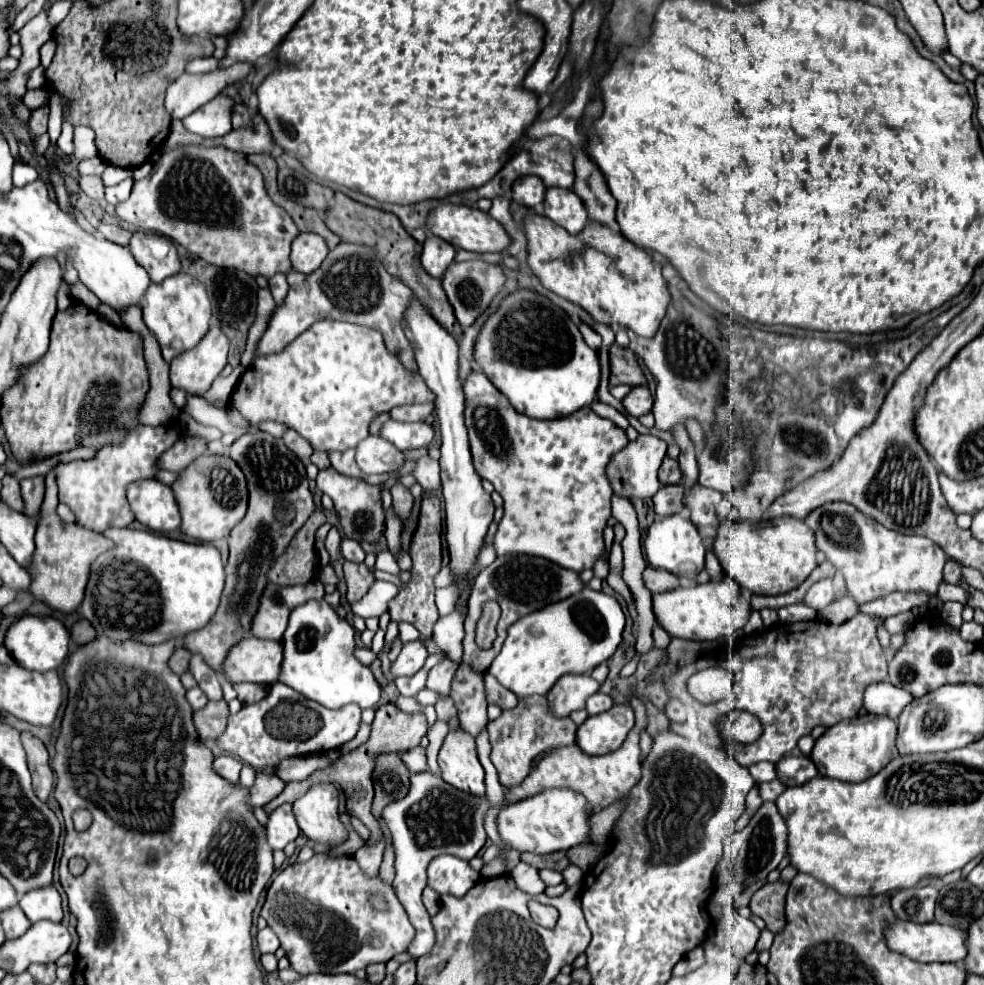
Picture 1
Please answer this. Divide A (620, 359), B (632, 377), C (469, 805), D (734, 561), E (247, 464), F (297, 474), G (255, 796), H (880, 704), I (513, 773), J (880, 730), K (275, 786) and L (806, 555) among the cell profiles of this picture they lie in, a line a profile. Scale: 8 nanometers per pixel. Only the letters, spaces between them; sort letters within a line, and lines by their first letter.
A B
C
D L
E F
G K
H
I
J

